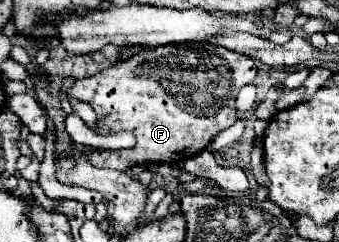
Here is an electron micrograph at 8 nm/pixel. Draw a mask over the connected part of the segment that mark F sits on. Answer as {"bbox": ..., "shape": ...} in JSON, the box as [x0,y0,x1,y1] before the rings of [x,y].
{"bbox":[66,42,257,172],"shape":[[[205,42],[167,44],[153,48],[153,52],[139,52],[135,58],[117,62],[95,76],[75,80],[66,93],[93,106],[97,112],[97,134],[107,136],[123,130],[135,134],[137,142],[127,150],[93,146],[83,150],[83,156],[95,168],[127,172],[133,164],[185,162],[203,152],[221,130],[235,124],[235,96],[255,76],[257,66],[249,56]]]}

